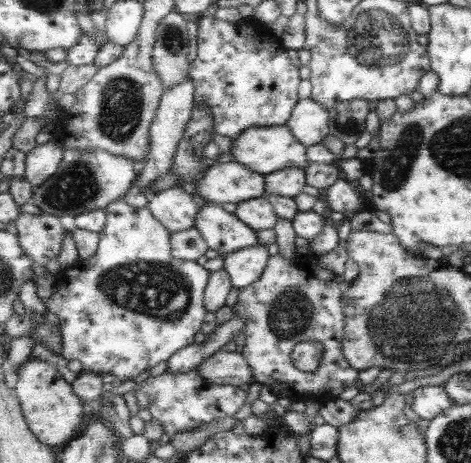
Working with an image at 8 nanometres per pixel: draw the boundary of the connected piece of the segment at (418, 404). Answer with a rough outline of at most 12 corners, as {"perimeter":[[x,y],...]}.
{"perimeter":[[445,385],[418,387],[411,409],[431,420],[454,404]]}

